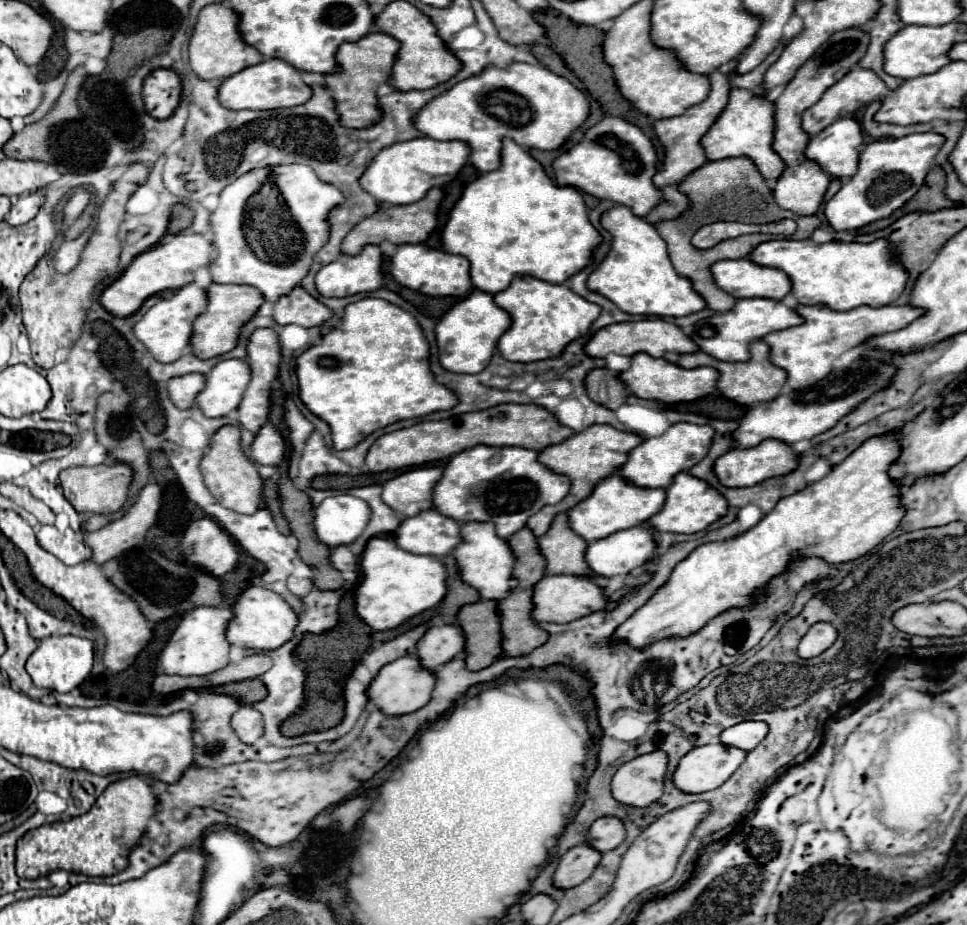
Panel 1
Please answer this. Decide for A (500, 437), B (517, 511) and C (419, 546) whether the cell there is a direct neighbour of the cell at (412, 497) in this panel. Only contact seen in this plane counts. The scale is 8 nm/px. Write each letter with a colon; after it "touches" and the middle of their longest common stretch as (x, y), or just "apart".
A: touches (418, 466)
B: touches (434, 486)
C: touches (418, 513)

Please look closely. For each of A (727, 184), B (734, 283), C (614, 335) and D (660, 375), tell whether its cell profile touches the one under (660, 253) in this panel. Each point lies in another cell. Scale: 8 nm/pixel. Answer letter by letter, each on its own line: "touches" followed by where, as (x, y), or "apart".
A: touches (676, 270)
B: apart
C: touches (660, 317)
D: apart

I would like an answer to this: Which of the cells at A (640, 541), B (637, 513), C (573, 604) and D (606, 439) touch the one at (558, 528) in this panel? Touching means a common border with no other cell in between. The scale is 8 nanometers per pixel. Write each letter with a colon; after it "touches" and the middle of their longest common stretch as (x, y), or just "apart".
A: touches (586, 561)
B: touches (574, 530)
C: touches (570, 574)
D: touches (551, 524)

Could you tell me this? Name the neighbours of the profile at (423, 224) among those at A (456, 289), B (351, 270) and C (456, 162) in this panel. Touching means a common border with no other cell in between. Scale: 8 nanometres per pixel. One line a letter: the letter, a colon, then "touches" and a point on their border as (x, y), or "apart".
A: touches (412, 243)
B: touches (361, 251)
C: touches (413, 201)

